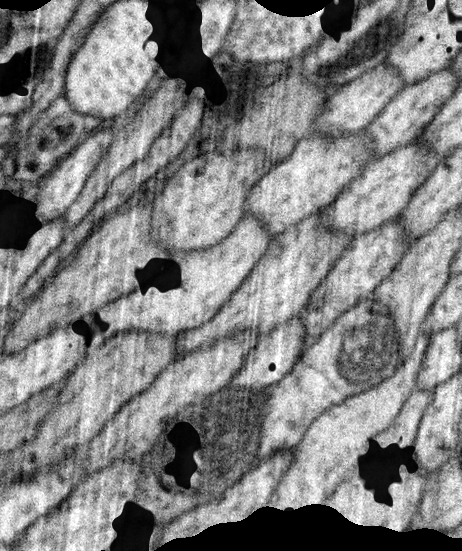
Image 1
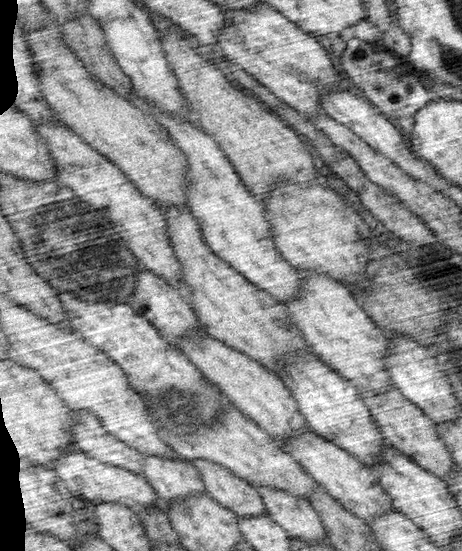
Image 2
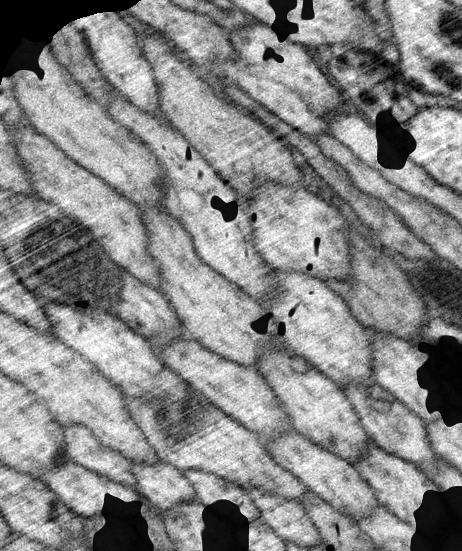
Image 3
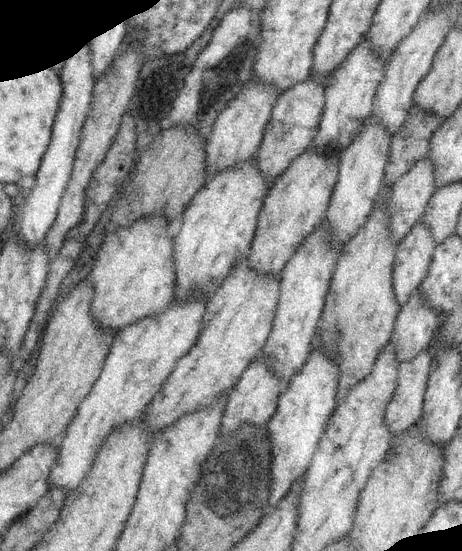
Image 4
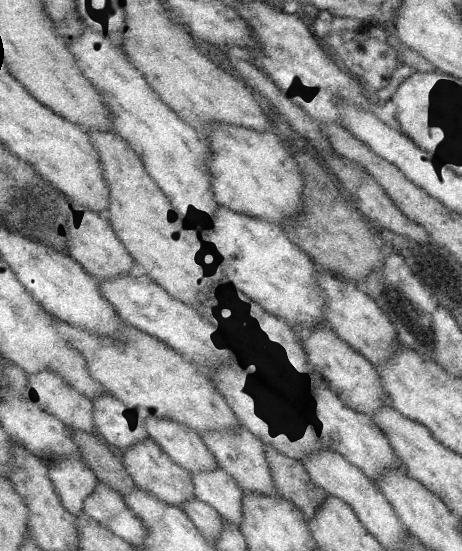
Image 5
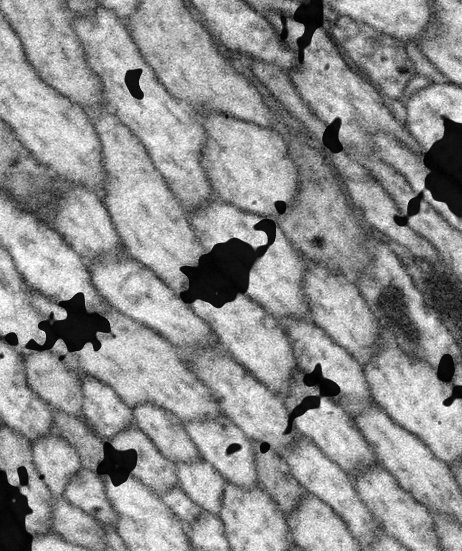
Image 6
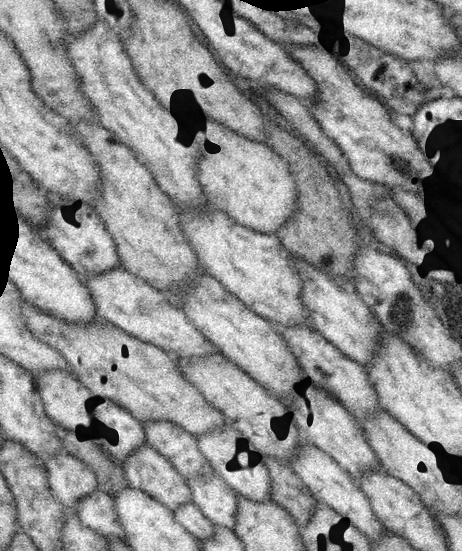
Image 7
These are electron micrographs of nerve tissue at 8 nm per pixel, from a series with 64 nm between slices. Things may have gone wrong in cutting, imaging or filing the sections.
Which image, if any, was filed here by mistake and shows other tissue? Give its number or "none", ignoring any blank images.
none

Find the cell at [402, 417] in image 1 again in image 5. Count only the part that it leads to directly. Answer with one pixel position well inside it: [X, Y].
[54, 394]

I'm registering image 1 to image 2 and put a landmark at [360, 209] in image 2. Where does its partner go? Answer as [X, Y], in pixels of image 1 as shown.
[171, 167]

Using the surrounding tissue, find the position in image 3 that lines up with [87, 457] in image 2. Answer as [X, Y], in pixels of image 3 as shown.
[85, 475]

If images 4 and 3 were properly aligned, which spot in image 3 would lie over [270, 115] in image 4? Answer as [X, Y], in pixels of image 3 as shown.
[399, 398]

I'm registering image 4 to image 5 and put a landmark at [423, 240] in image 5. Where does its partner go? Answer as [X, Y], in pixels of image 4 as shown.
[136, 105]

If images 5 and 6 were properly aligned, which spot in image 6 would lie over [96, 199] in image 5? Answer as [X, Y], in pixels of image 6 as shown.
[101, 191]

